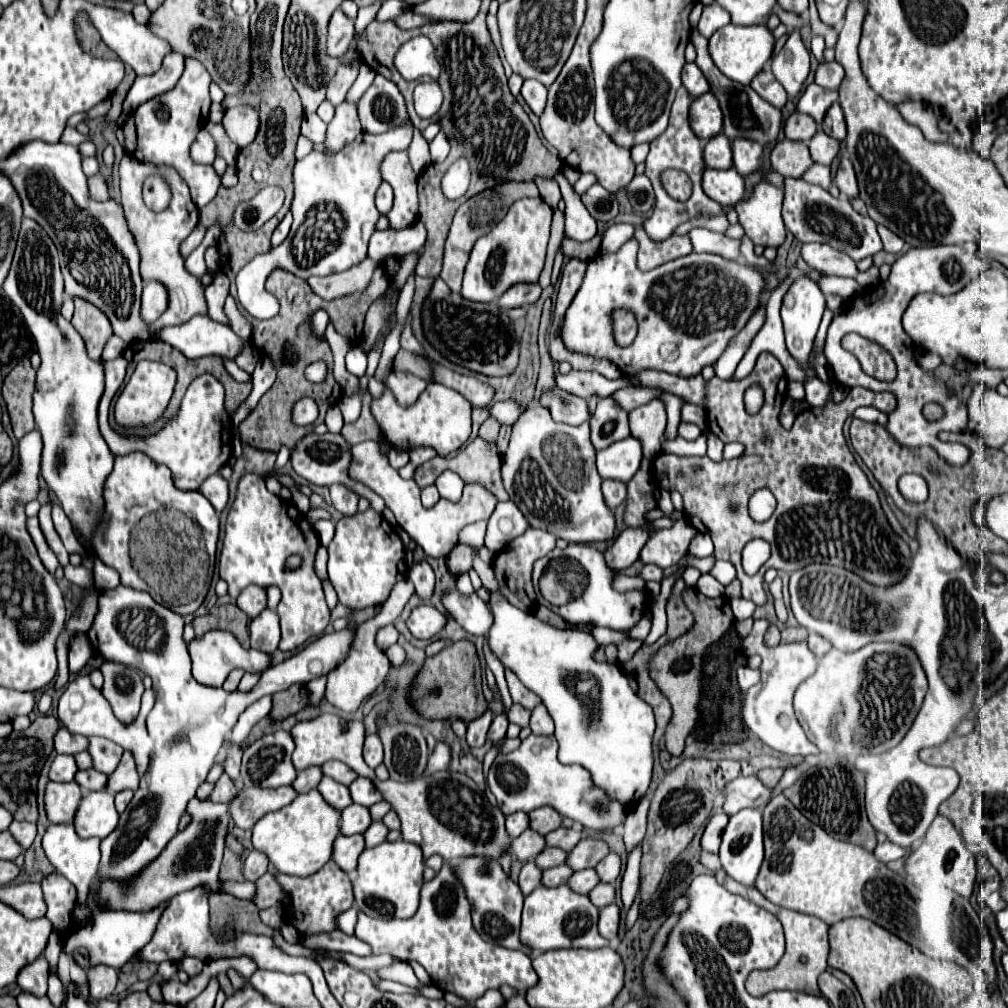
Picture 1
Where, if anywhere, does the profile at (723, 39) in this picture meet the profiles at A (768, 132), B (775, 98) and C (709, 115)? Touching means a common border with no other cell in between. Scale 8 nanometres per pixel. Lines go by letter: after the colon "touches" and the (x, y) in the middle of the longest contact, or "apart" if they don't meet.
A: touches (720, 70)
B: touches (759, 72)
C: apart

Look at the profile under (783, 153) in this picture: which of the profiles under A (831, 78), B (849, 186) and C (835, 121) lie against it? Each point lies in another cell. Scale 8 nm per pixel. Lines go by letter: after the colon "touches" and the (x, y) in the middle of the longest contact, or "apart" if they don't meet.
A: apart
B: apart
C: apart

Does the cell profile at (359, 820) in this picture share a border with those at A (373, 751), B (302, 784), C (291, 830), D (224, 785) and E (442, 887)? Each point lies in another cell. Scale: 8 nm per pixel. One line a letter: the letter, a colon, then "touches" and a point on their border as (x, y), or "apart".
A: apart
B: apart
C: touches (338, 822)
D: apart
E: apart

